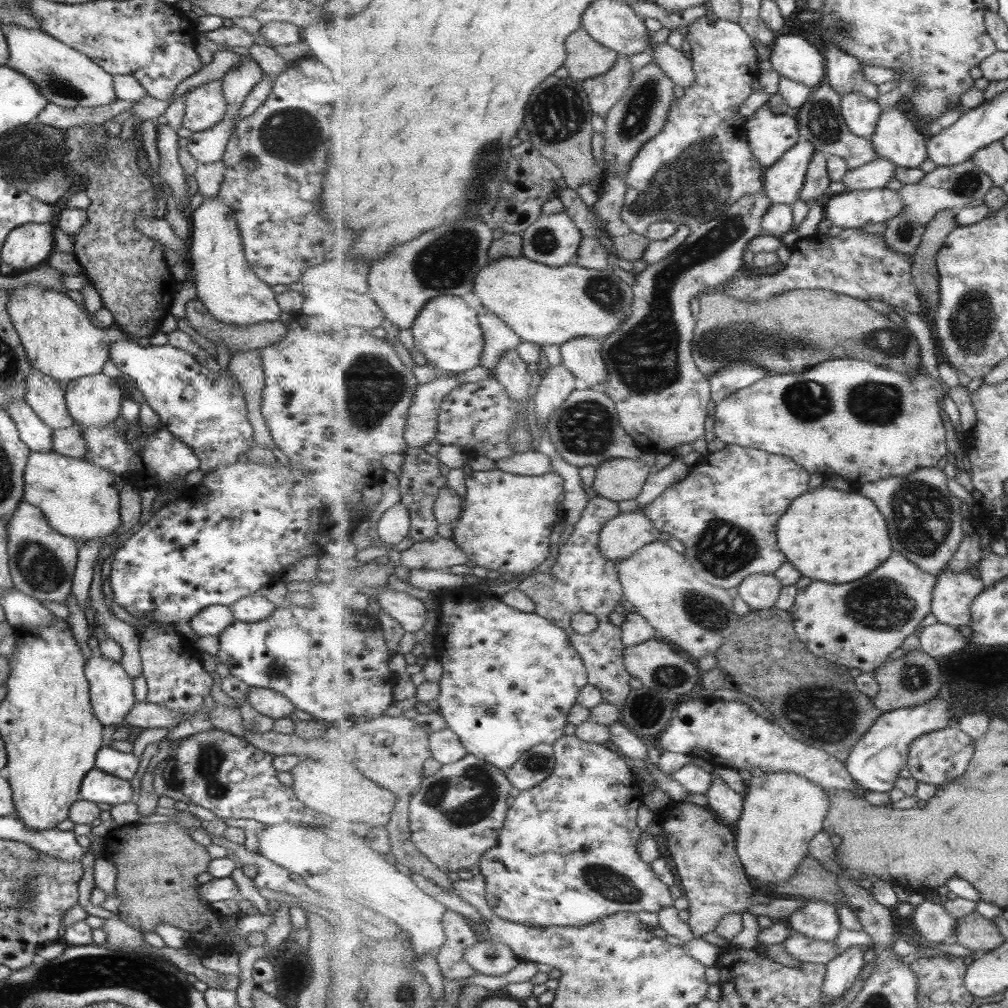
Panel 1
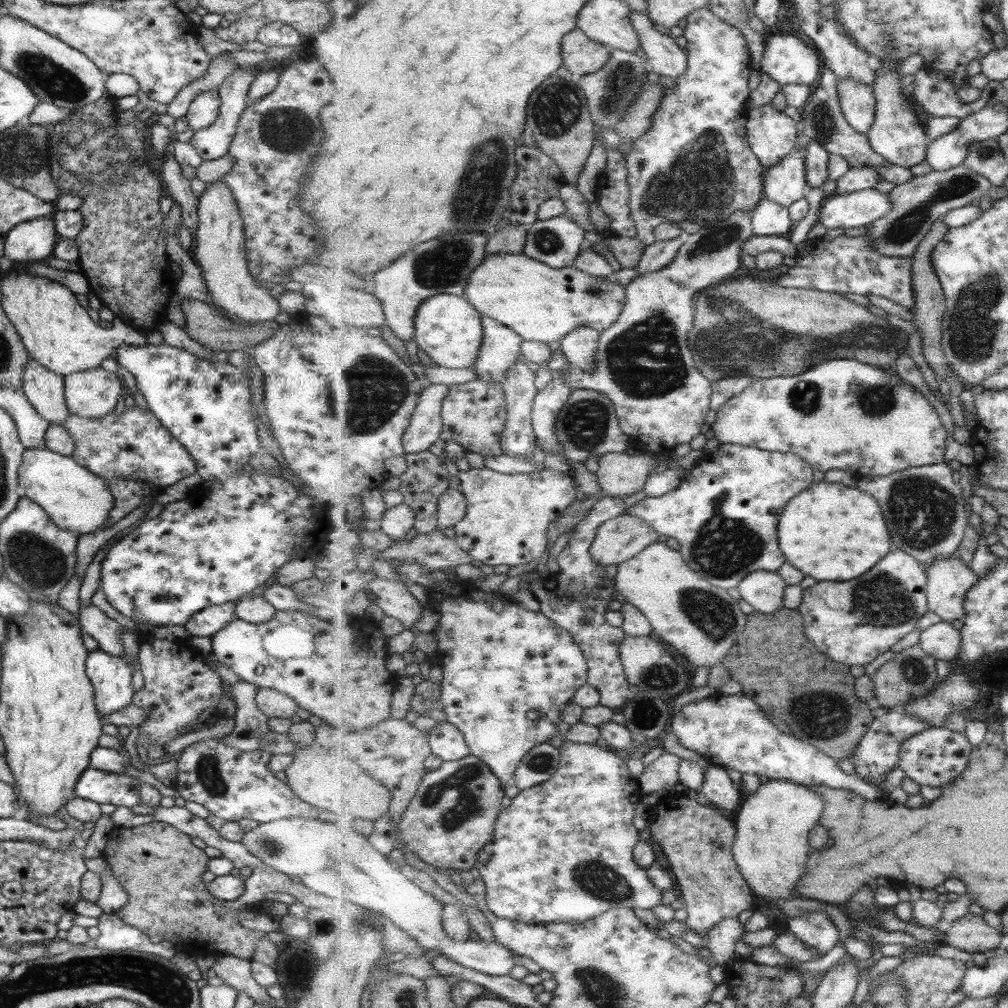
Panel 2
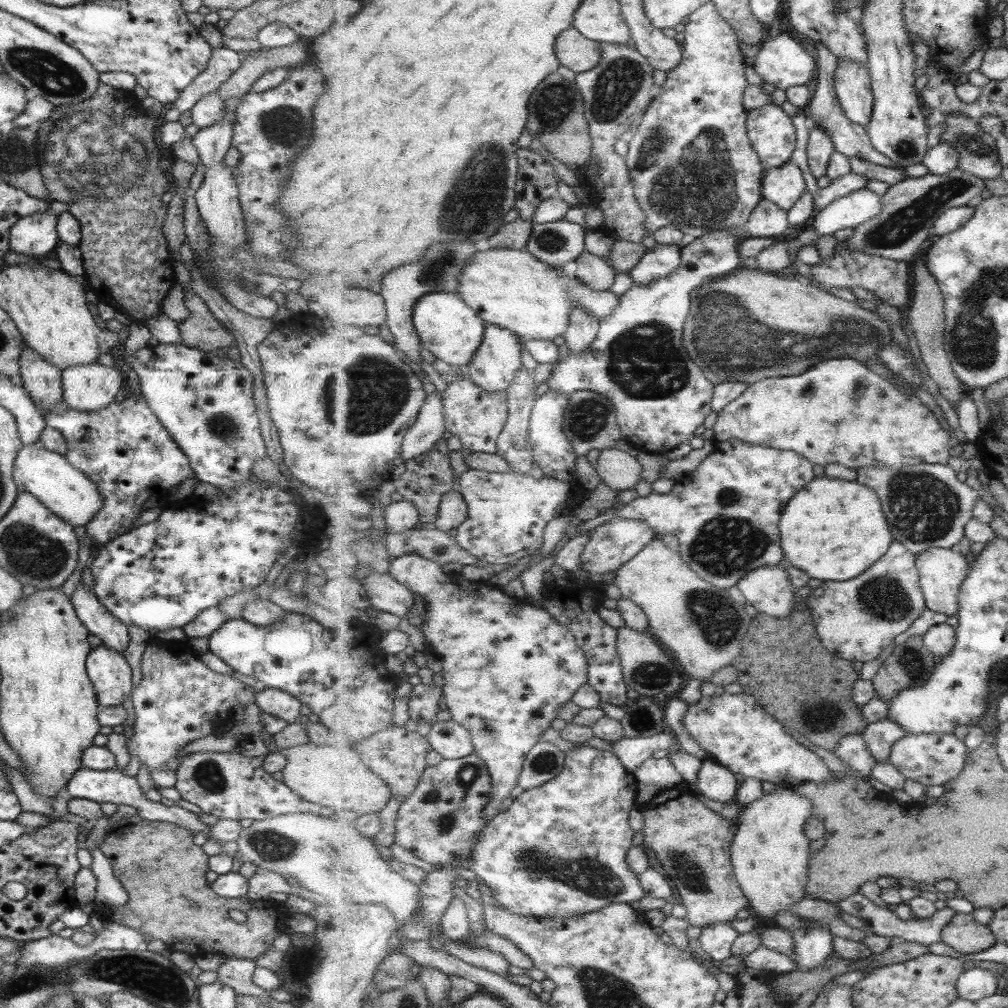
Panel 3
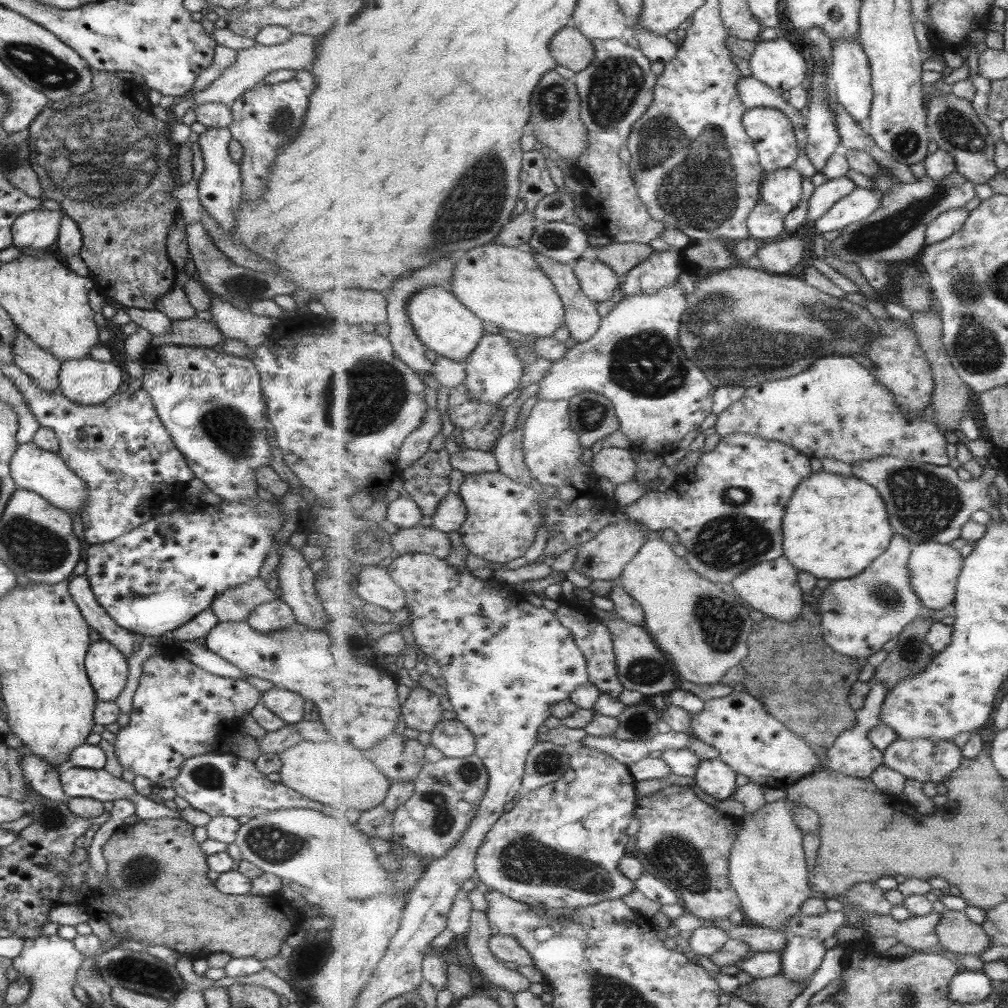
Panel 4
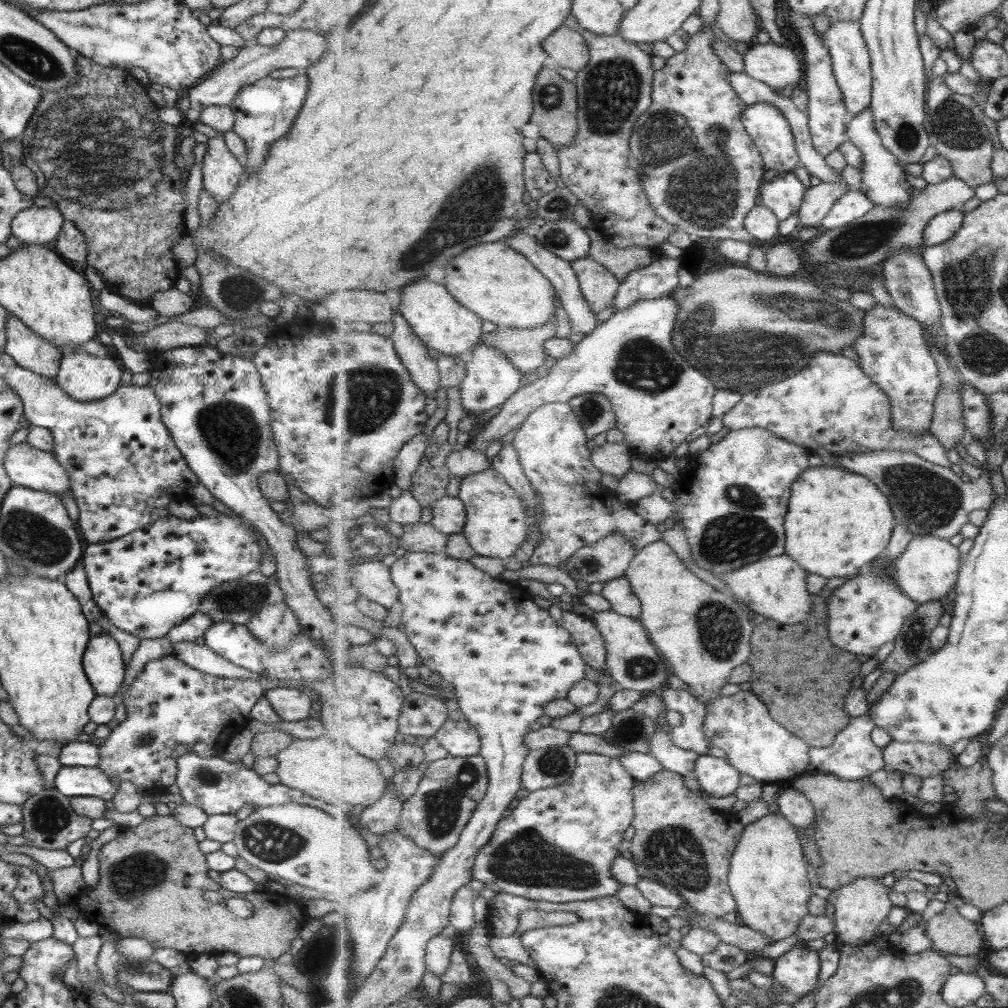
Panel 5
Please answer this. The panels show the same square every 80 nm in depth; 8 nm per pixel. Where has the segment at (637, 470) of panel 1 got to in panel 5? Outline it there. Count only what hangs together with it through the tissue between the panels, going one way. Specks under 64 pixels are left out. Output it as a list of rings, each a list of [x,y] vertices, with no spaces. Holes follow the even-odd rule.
[[[605,443],[592,451],[594,465],[620,481],[631,471],[631,450],[625,443]]]

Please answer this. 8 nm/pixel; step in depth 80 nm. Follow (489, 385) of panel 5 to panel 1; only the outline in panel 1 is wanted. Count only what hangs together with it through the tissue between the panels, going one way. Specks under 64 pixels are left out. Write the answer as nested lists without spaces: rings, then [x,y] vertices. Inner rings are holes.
[[[480,304],[477,311],[486,338],[481,365],[490,369],[495,376],[495,370],[502,356],[516,349],[523,340],[499,315],[491,312],[486,306]]]

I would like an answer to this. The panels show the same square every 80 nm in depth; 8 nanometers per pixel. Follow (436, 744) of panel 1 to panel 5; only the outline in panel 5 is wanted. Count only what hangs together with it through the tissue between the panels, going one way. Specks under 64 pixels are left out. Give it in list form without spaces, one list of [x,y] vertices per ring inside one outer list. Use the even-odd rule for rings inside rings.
[[[447,720],[435,737],[456,757],[477,756],[482,749],[478,730],[467,720]]]

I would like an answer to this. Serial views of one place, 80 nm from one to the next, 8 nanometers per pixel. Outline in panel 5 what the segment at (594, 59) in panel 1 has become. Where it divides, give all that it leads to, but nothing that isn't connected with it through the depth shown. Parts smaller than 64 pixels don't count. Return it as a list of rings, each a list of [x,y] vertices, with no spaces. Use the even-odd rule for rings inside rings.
[[[563,24],[551,37],[542,43],[543,49],[553,57],[560,67],[579,72],[585,70],[590,61],[591,48],[578,31]]]

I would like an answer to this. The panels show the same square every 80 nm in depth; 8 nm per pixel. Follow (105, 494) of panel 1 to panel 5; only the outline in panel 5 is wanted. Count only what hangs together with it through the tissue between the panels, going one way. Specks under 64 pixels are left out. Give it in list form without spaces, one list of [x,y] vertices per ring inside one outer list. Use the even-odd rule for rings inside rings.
[[[26,442],[9,446],[2,467],[11,485],[53,494],[59,500],[66,490],[71,490],[67,474],[52,453],[37,450]]]

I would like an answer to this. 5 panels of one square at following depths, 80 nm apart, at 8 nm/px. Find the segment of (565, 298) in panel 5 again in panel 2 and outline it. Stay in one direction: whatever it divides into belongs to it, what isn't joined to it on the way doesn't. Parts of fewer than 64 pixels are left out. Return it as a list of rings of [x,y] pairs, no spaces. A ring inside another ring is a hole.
[[[581,325],[572,330],[560,341],[560,347],[568,364],[585,369],[588,373],[594,371],[594,364],[599,346],[600,333],[589,325]]]

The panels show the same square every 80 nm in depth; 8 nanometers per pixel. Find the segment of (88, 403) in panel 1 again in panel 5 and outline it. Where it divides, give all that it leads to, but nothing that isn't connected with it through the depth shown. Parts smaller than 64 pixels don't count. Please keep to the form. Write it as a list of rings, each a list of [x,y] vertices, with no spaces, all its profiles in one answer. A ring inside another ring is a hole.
[[[63,352],[55,382],[67,396],[77,402],[105,398],[119,384],[121,368],[110,357],[85,352]]]

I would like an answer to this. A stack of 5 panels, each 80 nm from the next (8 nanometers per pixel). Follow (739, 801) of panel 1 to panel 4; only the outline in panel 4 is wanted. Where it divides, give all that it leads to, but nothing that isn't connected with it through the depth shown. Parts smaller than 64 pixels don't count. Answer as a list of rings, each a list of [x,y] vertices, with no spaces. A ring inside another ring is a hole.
[[[719,756],[700,760],[694,780],[697,786],[715,799],[731,799],[738,790],[737,773]]]

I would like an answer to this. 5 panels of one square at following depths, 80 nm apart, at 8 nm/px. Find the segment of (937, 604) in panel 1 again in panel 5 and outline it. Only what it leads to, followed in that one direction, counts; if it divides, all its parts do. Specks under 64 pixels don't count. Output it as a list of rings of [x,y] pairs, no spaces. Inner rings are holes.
[[[914,535],[914,540],[905,550],[905,554],[893,562],[890,572],[909,598],[919,603],[940,601],[951,592],[951,588],[956,588],[962,556],[959,548],[953,546],[949,539],[933,535]]]

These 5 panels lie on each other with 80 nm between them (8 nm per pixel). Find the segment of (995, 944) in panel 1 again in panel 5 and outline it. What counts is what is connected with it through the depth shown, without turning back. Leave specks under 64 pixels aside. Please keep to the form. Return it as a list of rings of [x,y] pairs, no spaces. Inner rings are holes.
[[[947,904],[945,910],[930,915],[926,924],[926,933],[932,940],[936,951],[969,956],[981,952],[983,933],[976,921],[967,920],[959,914],[953,904]]]

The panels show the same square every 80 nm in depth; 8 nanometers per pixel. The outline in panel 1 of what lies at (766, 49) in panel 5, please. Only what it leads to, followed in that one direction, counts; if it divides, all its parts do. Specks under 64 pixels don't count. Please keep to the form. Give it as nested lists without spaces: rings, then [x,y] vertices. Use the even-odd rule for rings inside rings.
[[[793,34],[778,36],[769,61],[779,76],[817,88],[826,80],[826,55],[805,39]]]

